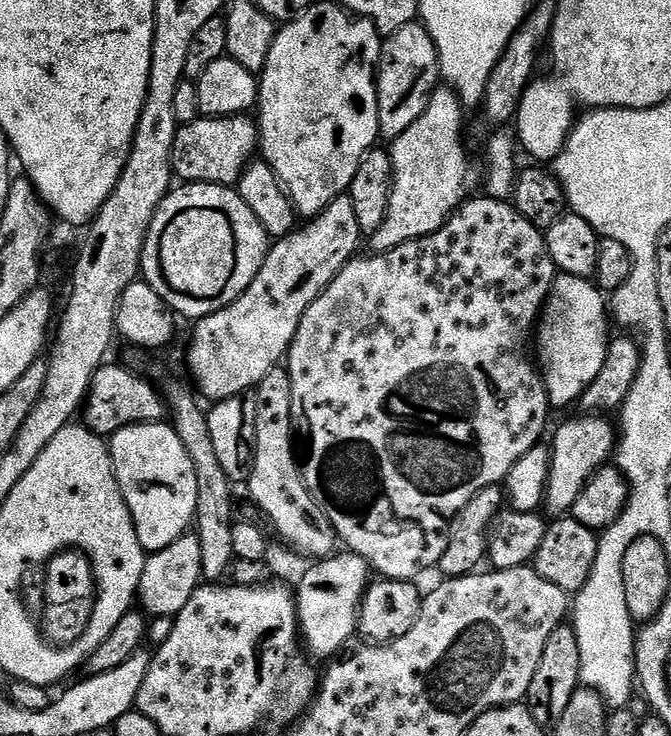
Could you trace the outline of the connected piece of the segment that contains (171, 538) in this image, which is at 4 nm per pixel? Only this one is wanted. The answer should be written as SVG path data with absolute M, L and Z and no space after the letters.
M168 422L131 424L113 434L110 447L116 481L122 490L122 498L126 498L130 518L134 518L138 542L142 542L148 554L170 546L193 527L198 506L198 477L194 474L190 454L186 454L186 446L182 446L182 438L178 438L175 428Z

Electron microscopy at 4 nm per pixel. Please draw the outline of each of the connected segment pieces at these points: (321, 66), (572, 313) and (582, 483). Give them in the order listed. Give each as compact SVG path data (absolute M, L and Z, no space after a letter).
M313 3L312 7L304 9L289 22L285 28L281 27L276 33L274 42L270 46L270 58L266 58L266 66L259 73L260 98L258 101L258 152L265 164L269 164L276 172L276 178L292 201L293 208L301 217L311 218L316 216L330 202L334 202L340 196L345 195L348 187L354 182L354 174L358 174L358 162L371 148L377 147L381 139L380 115L378 114L378 98L376 97L376 74L380 62L381 33L376 31L376 25L371 20L365 20L347 10L339 3L320 4Z
M557 275L534 332L534 356L553 409L575 405L594 378L598 378L598 370L602 370L602 362L606 362L608 353L608 320L610 324L605 293L591 279Z
M580 414L577 420L568 420L550 439L552 461L550 478L544 495L543 511L549 517L559 518L569 515L578 502L578 494L588 485L588 479L599 468L605 467L613 459L618 439L618 428L611 419L600 414Z

